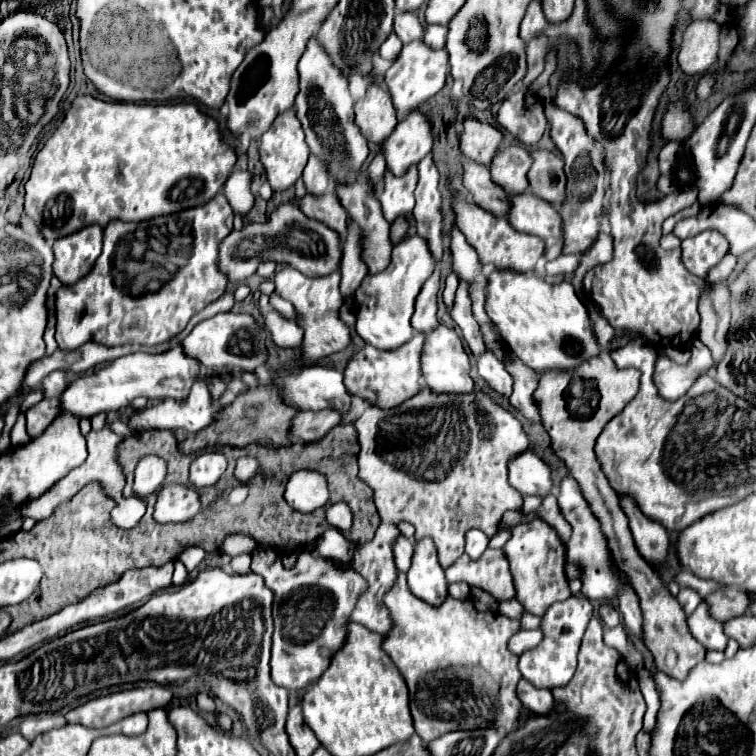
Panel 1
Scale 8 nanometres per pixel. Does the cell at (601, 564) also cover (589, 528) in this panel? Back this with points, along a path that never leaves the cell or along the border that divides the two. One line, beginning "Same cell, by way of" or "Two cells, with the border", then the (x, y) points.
Same cell, by way of (594, 546)

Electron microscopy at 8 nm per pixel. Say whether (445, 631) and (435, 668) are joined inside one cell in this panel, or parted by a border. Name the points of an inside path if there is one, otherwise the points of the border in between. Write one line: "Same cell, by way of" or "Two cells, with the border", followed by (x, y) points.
Same cell, by way of (437, 648)

